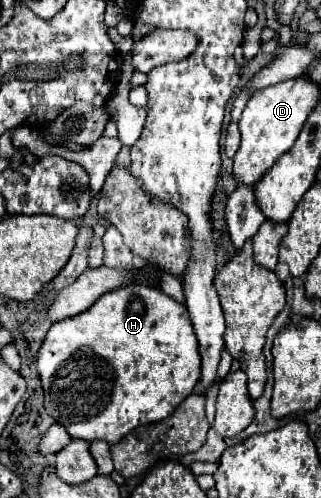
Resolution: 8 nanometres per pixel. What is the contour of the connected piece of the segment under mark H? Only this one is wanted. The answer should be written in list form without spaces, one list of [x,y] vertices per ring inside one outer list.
[[[130,284],[100,296],[86,312],[54,322],[38,352],[38,372],[48,414],[72,438],[118,444],[130,430],[170,416],[200,380],[198,340],[184,304],[158,288]]]

